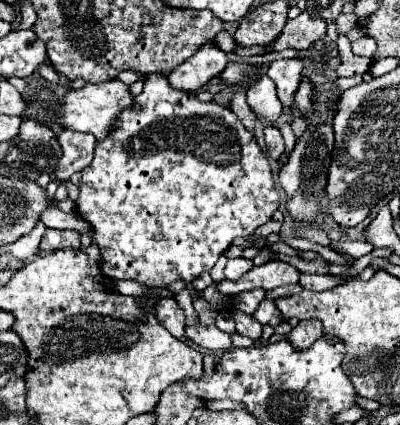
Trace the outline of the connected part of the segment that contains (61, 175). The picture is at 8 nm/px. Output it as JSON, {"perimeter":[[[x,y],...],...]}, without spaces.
{"perimeter":[[[63,129],[59,135],[59,145],[63,149],[63,155],[55,167],[55,177],[61,181],[71,179],[73,173],[81,171],[87,167],[93,159],[93,149],[95,149],[95,137],[87,133],[75,133]]]}

